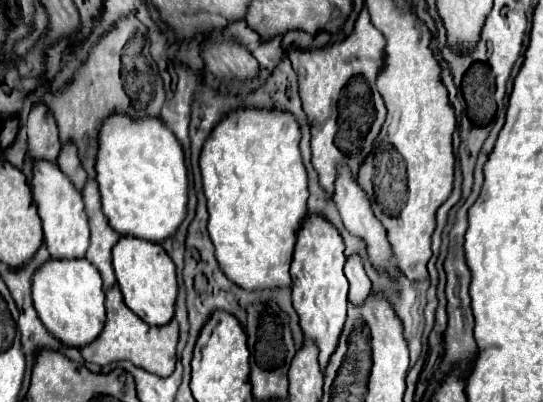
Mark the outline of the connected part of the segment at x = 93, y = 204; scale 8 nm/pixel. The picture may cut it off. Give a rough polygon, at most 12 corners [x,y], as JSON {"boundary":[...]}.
{"boundary":[[96,180],[82,196],[90,222],[84,258],[98,268],[104,288],[116,284],[112,232],[102,212]]}

